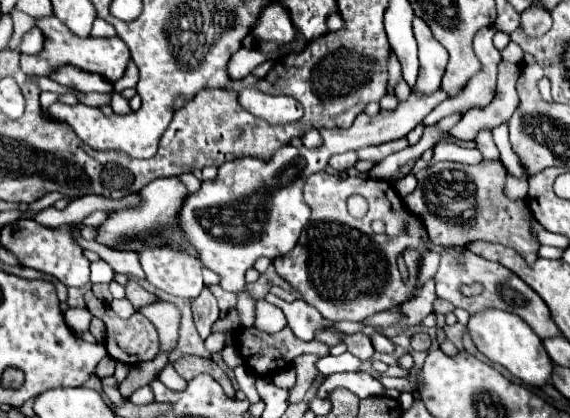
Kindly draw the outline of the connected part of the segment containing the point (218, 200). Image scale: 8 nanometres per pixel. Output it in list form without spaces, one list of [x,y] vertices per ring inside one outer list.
[[[435,90],[433,94],[411,92],[411,96],[405,102],[399,102],[395,110],[385,110],[375,116],[361,112],[351,128],[321,128],[319,134],[323,144],[315,150],[287,144],[275,150],[271,160],[245,156],[225,162],[215,180],[203,182],[197,194],[187,196],[181,210],[181,228],[201,254],[201,262],[221,276],[221,288],[237,294],[241,326],[249,328],[255,320],[255,300],[245,292],[245,272],[261,256],[273,260],[291,252],[309,220],[309,206],[301,196],[307,176],[321,172],[333,154],[405,138],[431,112],[433,106],[447,98],[447,92],[443,90]]]

